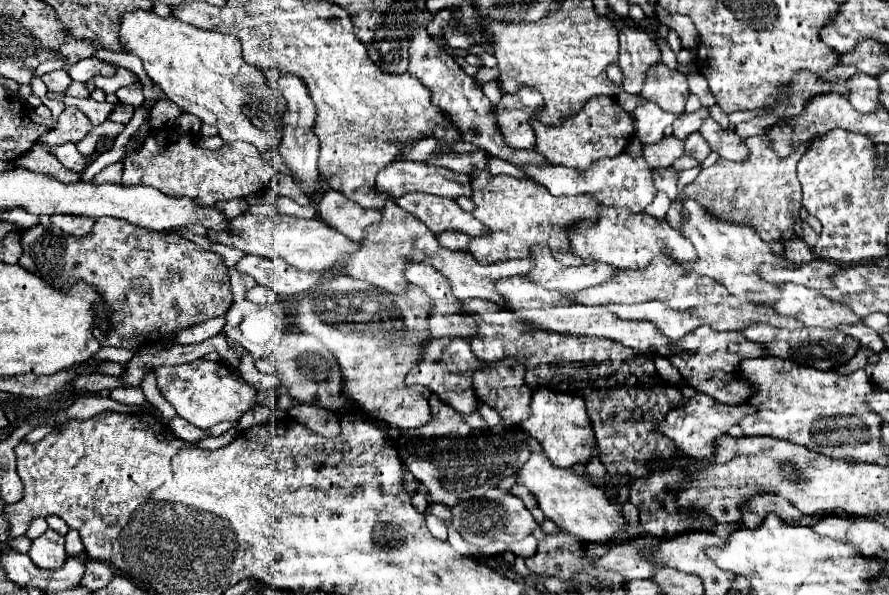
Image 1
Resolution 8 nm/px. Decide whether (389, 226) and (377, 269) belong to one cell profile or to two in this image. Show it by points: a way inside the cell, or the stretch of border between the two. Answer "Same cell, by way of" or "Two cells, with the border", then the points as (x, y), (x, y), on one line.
Same cell, by way of (384, 248)

